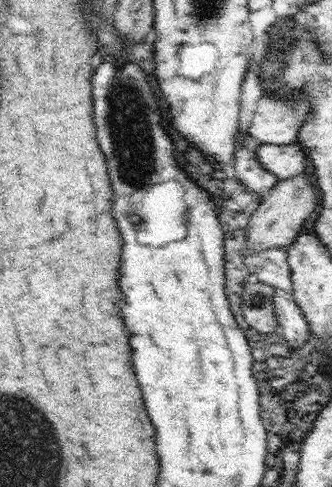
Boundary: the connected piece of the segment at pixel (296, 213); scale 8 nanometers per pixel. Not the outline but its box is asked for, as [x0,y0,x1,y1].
[246,173,316,252]

